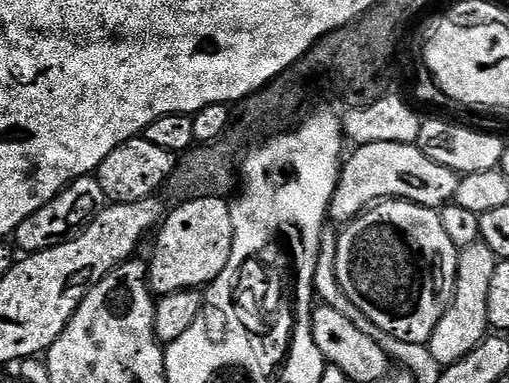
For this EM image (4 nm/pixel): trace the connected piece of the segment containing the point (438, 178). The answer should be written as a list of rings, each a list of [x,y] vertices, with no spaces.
[[[377,141],[365,143],[354,148],[349,158],[344,162],[339,173],[339,184],[331,198],[329,219],[332,224],[346,225],[363,214],[368,207],[385,199],[405,199],[409,203],[420,203],[422,207],[442,209],[452,202],[459,188],[461,178],[458,171],[449,169],[445,165],[437,165],[415,143],[394,143],[393,141]]]

